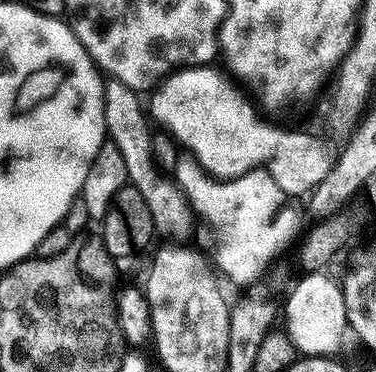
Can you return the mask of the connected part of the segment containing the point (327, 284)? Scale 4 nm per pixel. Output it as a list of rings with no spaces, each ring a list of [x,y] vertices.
[[[308,272],[291,283],[287,291],[284,306],[282,302],[283,329],[290,336],[297,351],[304,356],[336,356],[341,352],[340,345],[344,342],[344,334],[349,333],[348,317],[346,316],[346,300],[344,287],[336,282],[328,272]]]

